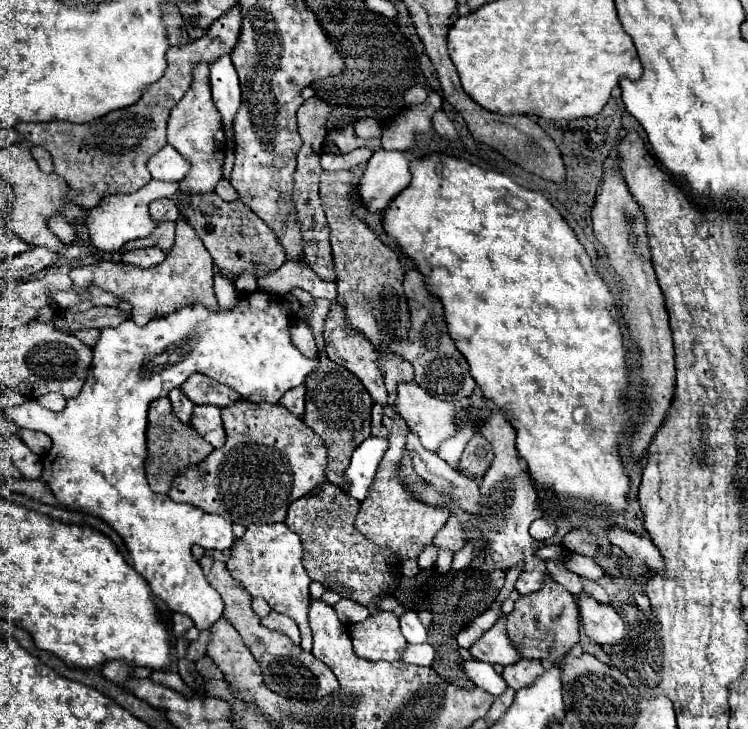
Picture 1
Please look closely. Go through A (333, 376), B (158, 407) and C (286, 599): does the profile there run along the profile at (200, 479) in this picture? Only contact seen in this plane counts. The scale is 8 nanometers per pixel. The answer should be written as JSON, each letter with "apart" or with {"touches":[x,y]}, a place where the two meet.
{"A":{"touches":[322,443]},"B":{"touches":[188,468]},"C":{"touches":[265,523]}}

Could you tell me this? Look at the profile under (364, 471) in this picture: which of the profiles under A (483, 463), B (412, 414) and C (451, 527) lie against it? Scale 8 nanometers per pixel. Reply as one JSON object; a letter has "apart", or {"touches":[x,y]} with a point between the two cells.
{"A":"apart","B":"apart","C":"apart"}

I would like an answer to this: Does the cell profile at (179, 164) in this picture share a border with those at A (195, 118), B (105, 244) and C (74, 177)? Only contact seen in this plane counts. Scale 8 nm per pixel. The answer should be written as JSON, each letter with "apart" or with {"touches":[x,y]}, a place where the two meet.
{"A":{"touches":[181,156]},"B":{"touches":[165,180]},"C":{"touches":[149,158]}}

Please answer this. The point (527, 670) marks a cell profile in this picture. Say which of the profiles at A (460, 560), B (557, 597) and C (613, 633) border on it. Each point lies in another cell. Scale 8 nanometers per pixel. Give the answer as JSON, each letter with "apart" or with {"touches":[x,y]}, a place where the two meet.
{"A":"apart","B":{"touches":[534,658]},"C":"apart"}

